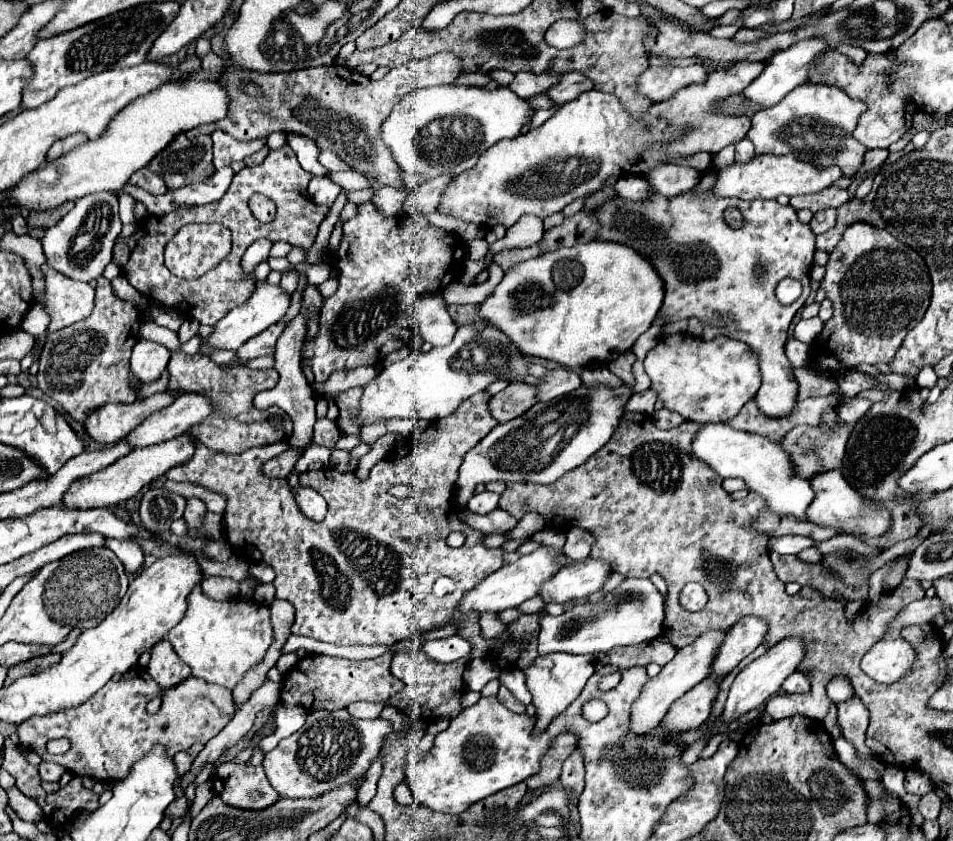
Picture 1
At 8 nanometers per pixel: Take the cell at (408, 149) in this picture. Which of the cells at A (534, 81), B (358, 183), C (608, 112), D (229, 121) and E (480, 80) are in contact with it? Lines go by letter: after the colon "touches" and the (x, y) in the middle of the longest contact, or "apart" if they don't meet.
A: touches (515, 93)
B: apart
C: touches (487, 149)
D: touches (390, 112)
E: touches (467, 85)

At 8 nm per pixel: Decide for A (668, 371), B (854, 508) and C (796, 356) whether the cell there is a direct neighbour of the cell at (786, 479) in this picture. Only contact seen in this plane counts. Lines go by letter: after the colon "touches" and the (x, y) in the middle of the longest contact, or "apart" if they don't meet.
A: touches (714, 422)
B: touches (812, 498)
C: apart

